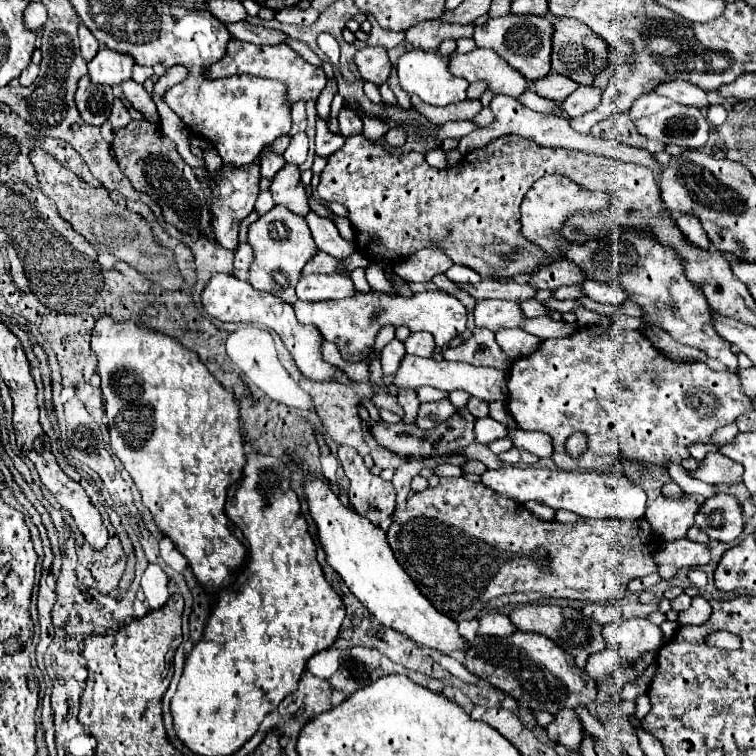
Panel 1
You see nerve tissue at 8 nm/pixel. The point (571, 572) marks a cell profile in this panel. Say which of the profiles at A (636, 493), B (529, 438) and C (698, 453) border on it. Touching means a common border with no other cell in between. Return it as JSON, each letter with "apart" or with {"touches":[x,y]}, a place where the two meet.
{"A":{"touches":[500,493]},"B":"apart","C":"apart"}

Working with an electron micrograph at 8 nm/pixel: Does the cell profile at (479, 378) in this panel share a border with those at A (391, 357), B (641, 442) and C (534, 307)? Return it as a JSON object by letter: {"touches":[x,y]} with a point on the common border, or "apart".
{"A":{"touches":[399,363]},"B":{"touches":[506,385]},"C":"apart"}

